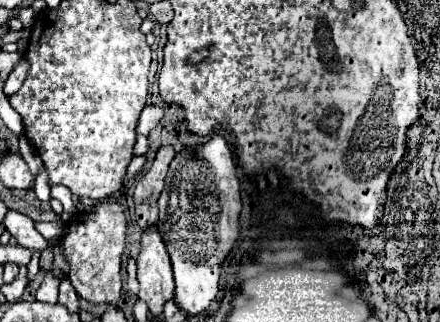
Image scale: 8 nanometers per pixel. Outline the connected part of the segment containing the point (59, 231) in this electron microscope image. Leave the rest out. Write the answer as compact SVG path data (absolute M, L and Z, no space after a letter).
M51 221L51 223L35 223L35 229L45 237L45 239L55 239L65 233L65 223L63 221Z

